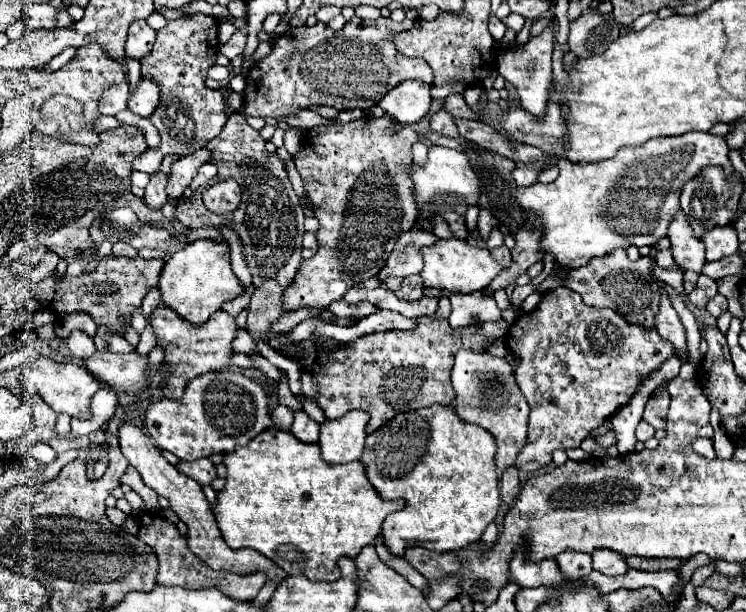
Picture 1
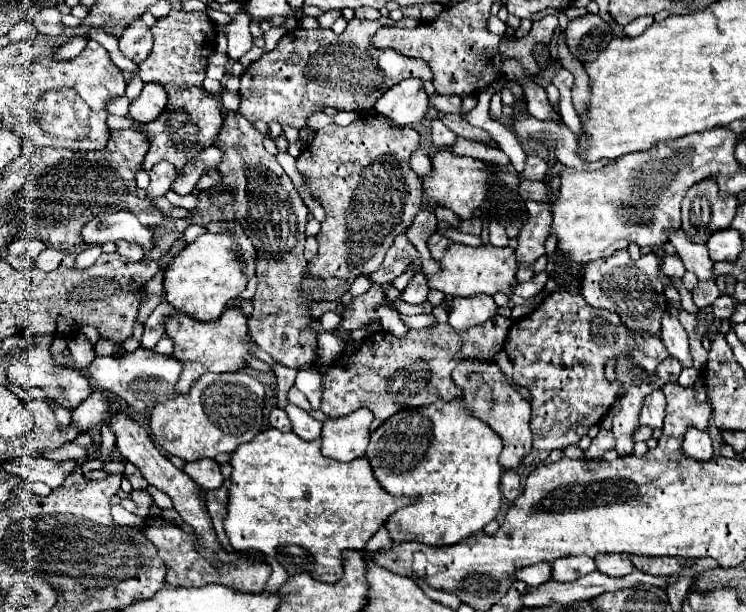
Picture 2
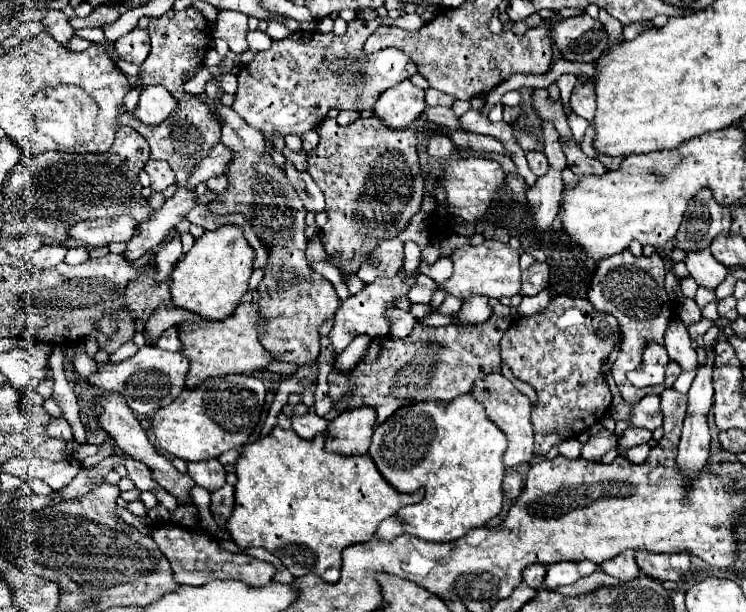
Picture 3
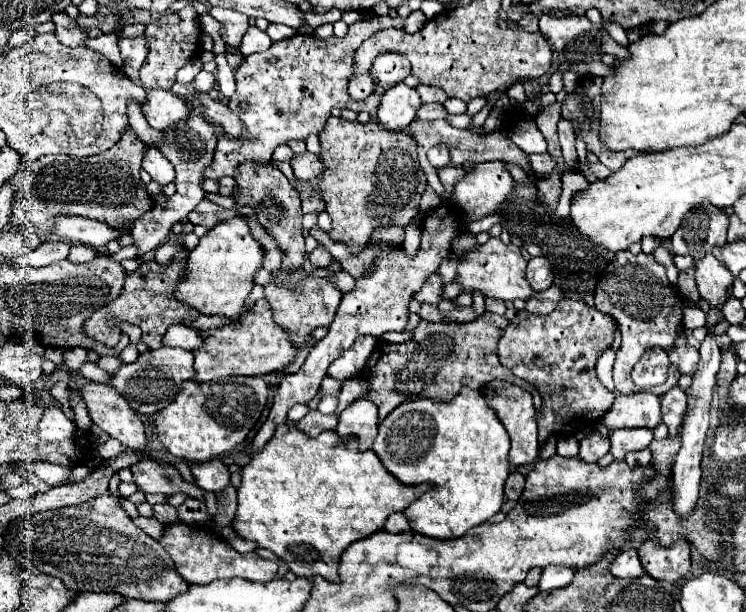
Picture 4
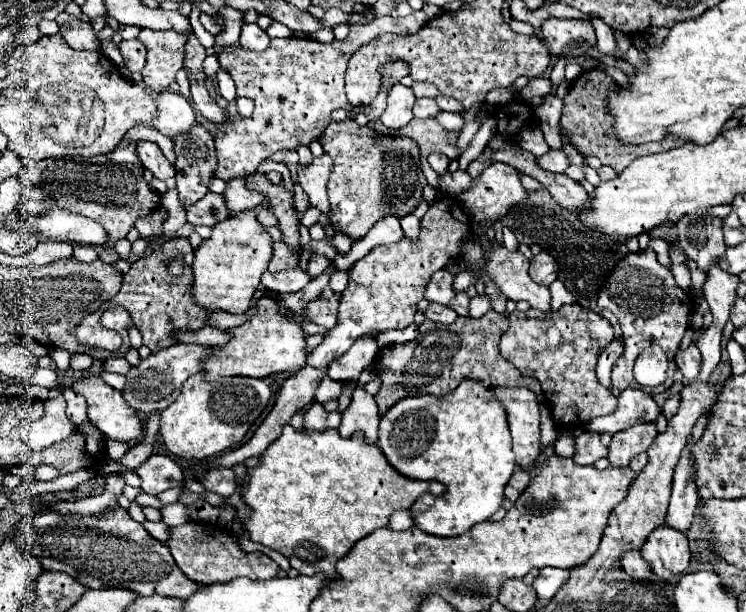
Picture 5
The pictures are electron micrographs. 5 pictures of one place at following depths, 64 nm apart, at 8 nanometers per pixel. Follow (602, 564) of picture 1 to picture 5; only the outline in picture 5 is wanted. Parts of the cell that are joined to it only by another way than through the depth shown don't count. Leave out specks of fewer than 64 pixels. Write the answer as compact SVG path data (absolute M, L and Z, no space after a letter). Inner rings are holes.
M640 550L624 552L624 560L620 560L620 568L632 578L654 578L654 574L650 572L650 568L648 568L646 560L642 558Z

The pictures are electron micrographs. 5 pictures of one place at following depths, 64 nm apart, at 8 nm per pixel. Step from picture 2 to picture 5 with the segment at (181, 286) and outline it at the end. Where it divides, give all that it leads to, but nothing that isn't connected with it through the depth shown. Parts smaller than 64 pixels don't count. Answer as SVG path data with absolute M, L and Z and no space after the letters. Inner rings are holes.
M238 212L212 228L212 236L202 240L194 252L192 298L210 312L224 310L230 314L244 314L260 284L262 272L272 258L272 236L256 220L256 212Z

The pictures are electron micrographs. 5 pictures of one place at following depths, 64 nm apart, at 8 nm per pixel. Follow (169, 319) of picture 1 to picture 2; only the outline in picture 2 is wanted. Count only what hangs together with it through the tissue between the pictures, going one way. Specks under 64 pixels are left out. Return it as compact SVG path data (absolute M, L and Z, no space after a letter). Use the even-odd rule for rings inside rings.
M226 308L220 320L198 322L182 312L164 320L164 334L172 338L176 360L184 364L184 372L180 372L180 380L176 384L176 394L186 394L204 372L236 372L246 368L244 358L252 356L250 352L250 332L248 332L248 316L242 314L240 308Z

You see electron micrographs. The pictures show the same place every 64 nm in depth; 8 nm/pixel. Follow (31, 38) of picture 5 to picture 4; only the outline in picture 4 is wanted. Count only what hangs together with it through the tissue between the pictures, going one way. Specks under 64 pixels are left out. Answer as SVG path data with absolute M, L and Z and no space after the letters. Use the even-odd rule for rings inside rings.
M18 30L18 32L14 32L14 34L10 36L8 46L10 46L10 48L14 48L14 46L22 46L22 44L26 44L28 38L34 36L34 34L36 34L36 32L32 32L32 30Z

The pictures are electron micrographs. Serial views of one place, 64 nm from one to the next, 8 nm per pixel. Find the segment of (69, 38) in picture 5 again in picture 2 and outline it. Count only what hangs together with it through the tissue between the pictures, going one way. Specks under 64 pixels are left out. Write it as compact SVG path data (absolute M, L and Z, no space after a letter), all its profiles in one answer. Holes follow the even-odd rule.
M42 8L34 14L28 14L28 22L32 22L32 26L40 34L48 34L48 36L60 36L60 32L64 30L60 22L60 12L56 8Z

